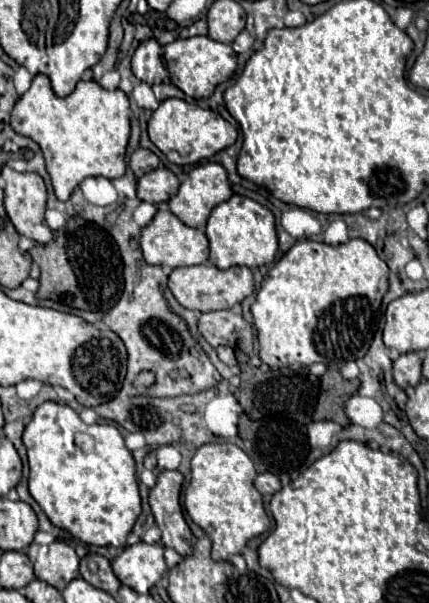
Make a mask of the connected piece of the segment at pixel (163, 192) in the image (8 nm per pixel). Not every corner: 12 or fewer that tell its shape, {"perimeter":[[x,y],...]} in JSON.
{"perimeter":[[157,167],[137,181],[137,197],[163,203],[177,193],[177,177]]}

